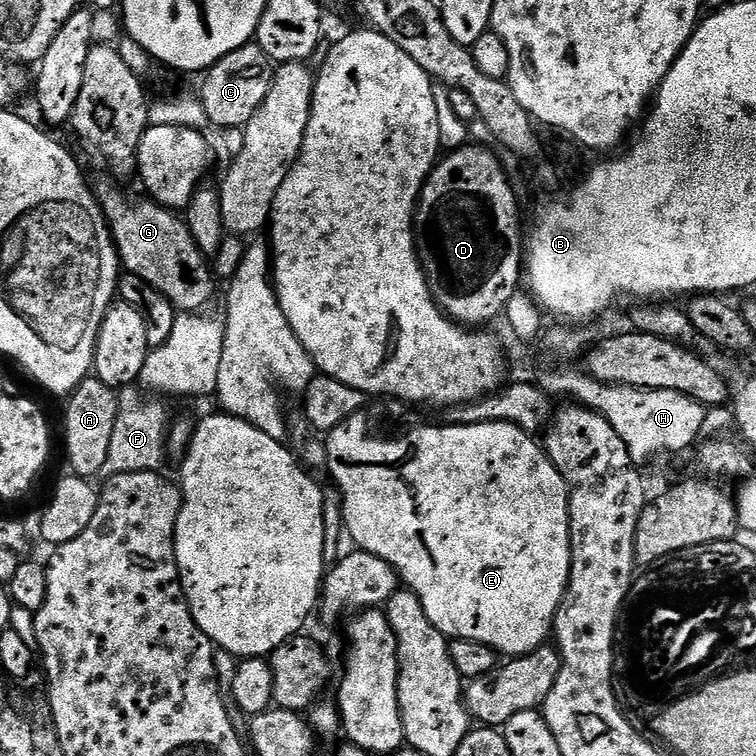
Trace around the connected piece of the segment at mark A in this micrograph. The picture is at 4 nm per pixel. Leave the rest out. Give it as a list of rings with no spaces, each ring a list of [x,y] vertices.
[[[94,374],[88,375],[67,397],[64,408],[64,452],[68,455],[68,464],[73,473],[85,478],[100,476],[102,466],[106,466],[106,454],[110,451],[110,438],[114,434],[114,422],[118,422],[120,398],[117,389],[106,386]]]

